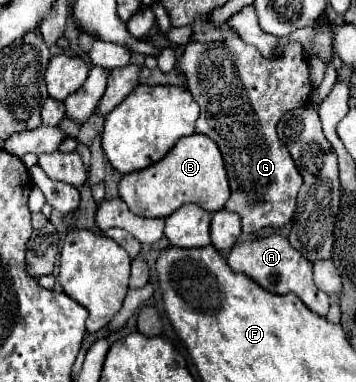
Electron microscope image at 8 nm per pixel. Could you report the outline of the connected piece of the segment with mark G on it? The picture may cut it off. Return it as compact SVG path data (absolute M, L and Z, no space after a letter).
M202 16L196 18L192 26L194 26L194 40L186 44L186 52L178 60L176 68L186 74L188 90L202 108L200 118L196 120L196 132L210 136L218 144L224 156L230 190L232 190L224 208L228 208L228 212L240 214L242 232L246 234L254 234L266 226L280 228L292 220L296 210L296 194L298 188L302 186L302 176L294 166L290 152L278 140L276 134L276 124L280 116L292 108L306 104L312 92L312 84L308 78L308 62L302 54L302 48L298 44L290 44L280 58L268 60L258 52L256 46L248 46L236 34L228 32L224 24L214 28L208 24L208 18Z

